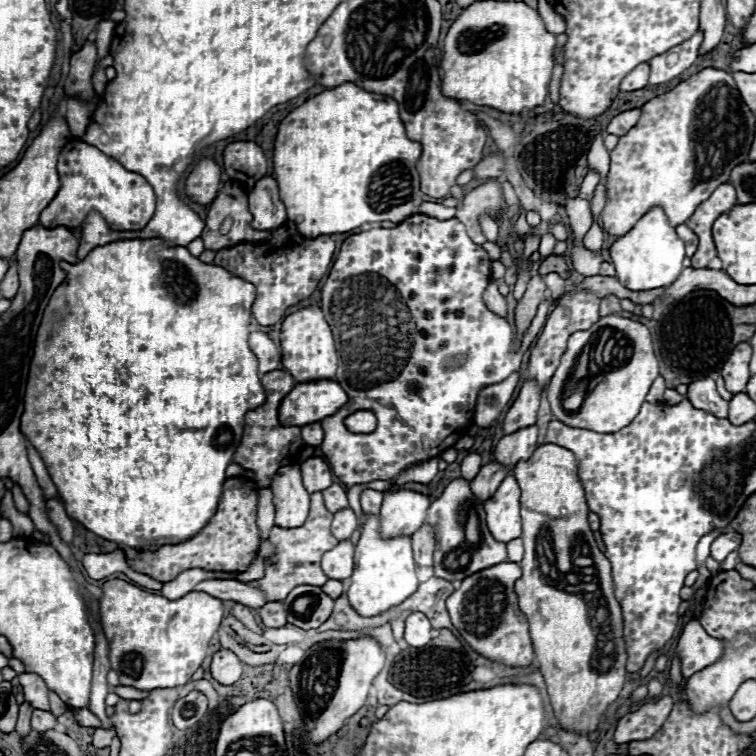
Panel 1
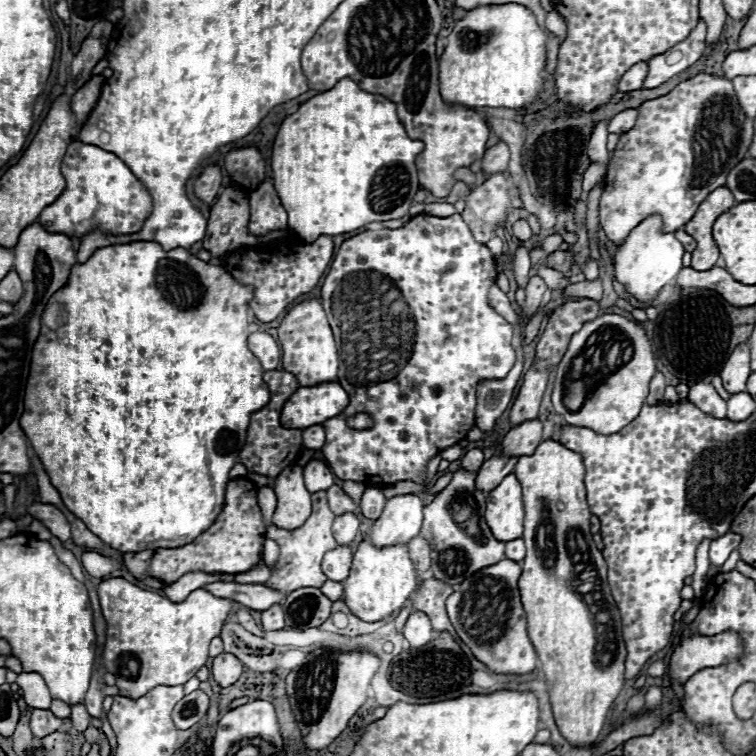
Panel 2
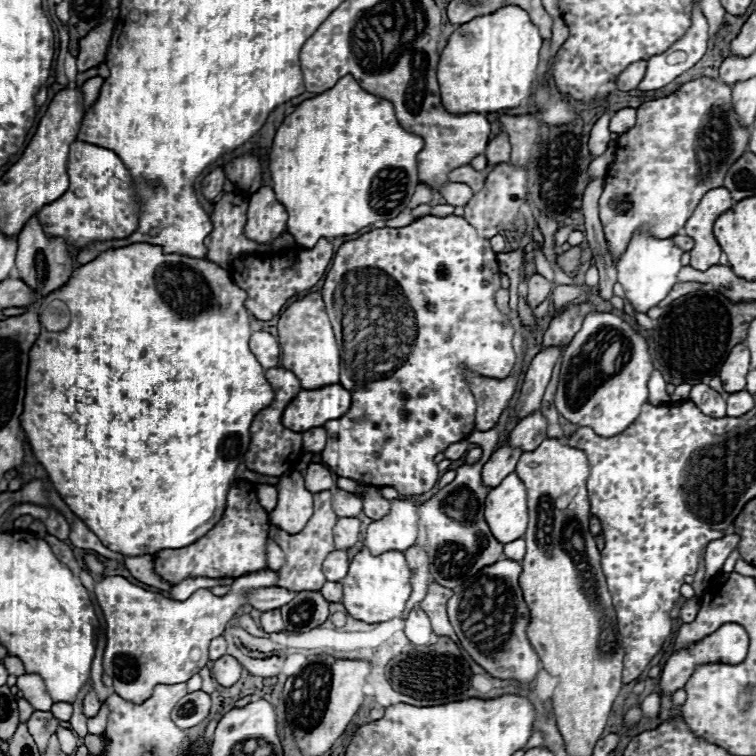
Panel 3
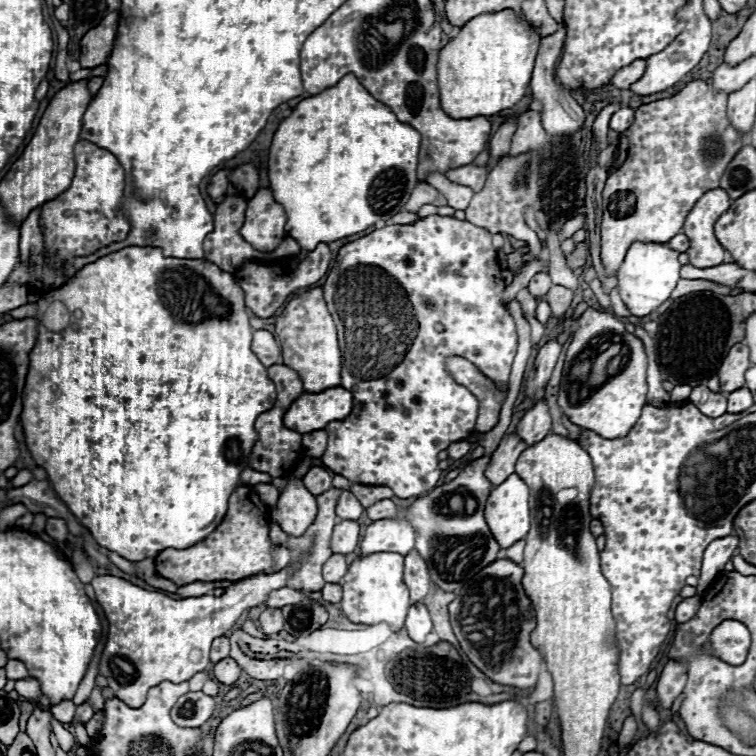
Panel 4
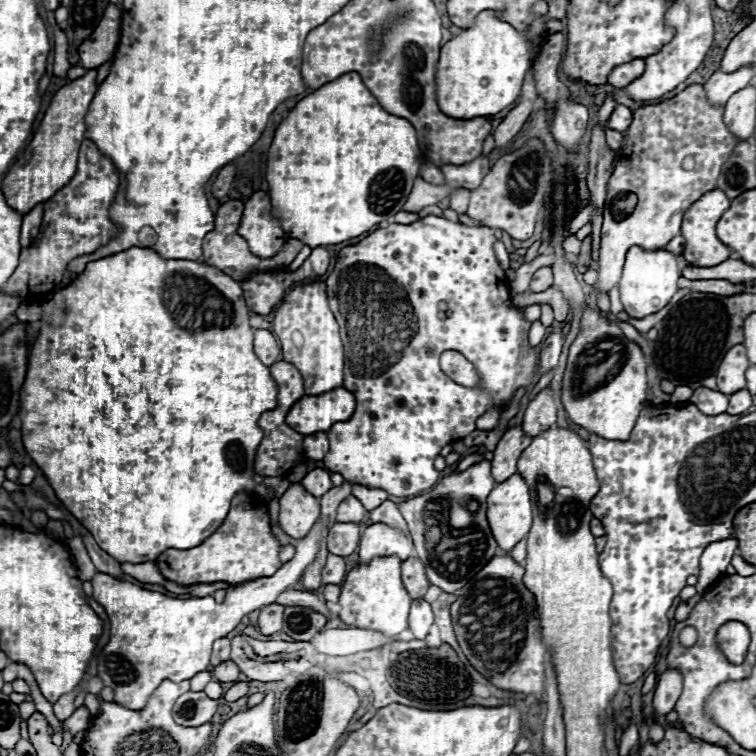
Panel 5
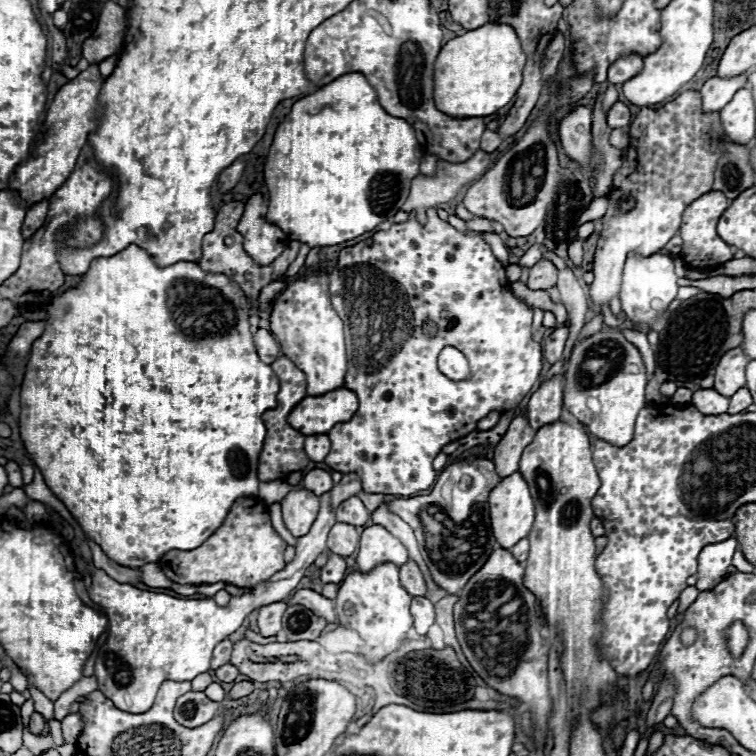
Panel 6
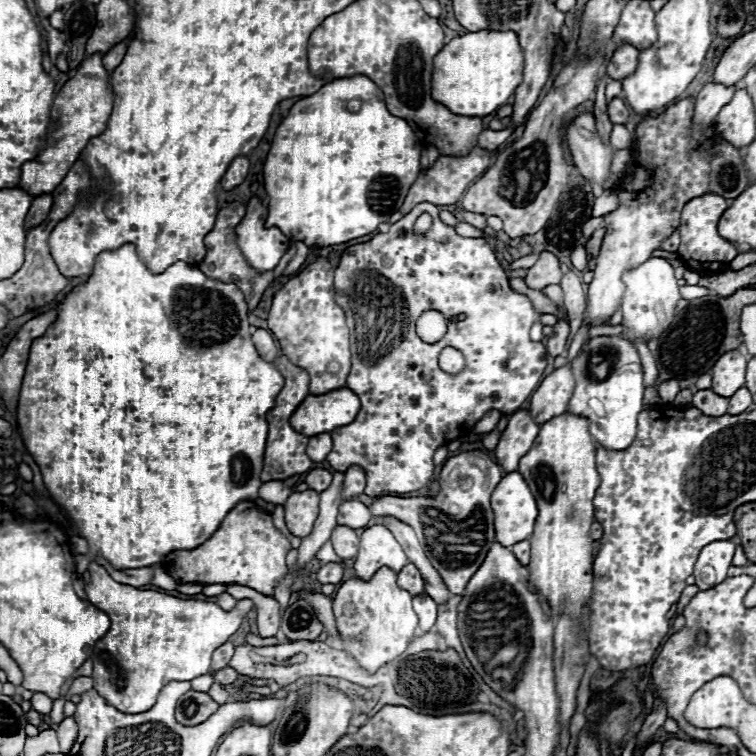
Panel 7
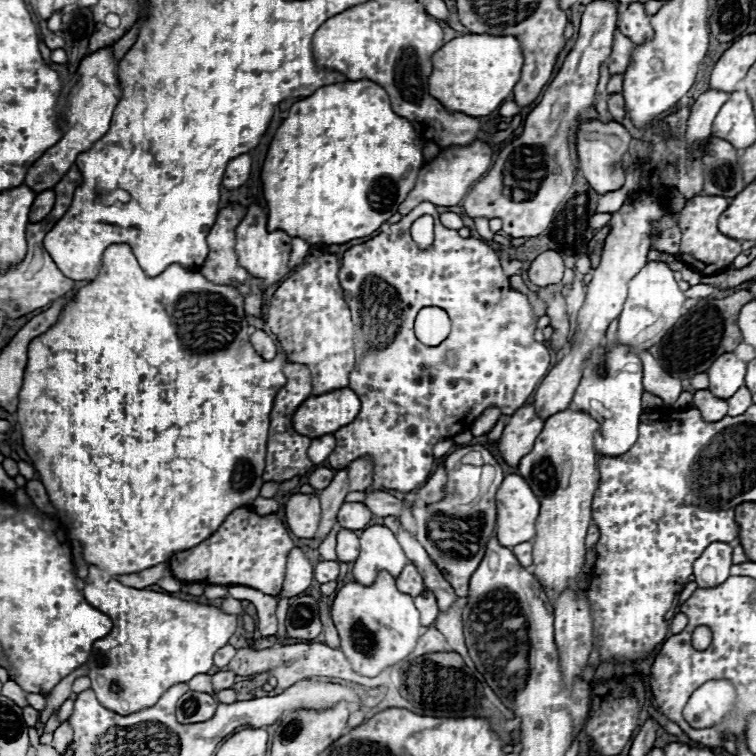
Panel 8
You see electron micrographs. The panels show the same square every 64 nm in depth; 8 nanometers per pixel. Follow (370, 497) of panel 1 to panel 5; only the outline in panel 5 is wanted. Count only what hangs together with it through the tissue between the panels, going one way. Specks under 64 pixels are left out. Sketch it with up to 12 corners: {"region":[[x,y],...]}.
{"region":[[384,500],[370,510],[372,522],[384,522],[396,530],[408,532],[398,506]]}

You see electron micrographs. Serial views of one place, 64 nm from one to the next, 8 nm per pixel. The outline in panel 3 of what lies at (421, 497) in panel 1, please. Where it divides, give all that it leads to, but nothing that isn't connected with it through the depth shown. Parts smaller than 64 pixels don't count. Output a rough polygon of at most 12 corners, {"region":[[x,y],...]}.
{"region":[[392,500],[368,526],[374,554],[408,550],[418,536],[418,504]]}

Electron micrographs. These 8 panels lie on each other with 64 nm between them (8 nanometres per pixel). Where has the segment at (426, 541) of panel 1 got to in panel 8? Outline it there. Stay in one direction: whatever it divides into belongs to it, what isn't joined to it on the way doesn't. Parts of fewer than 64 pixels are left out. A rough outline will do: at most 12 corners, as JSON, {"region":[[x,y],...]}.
{"region":[[406,564],[396,578],[398,590],[410,596],[424,592],[422,576],[414,564]]}

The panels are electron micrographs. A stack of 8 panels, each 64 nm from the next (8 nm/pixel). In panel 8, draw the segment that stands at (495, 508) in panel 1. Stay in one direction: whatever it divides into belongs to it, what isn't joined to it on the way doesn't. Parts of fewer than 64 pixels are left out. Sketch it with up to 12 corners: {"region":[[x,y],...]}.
{"region":[[518,474],[496,492],[502,546],[534,538],[540,502]]}

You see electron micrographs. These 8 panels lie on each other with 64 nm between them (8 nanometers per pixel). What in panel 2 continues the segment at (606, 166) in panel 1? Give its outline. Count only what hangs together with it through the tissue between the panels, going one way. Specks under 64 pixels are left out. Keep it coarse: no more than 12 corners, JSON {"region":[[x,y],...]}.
{"region":[[606,122],[594,128],[588,142],[590,162],[608,166]]}

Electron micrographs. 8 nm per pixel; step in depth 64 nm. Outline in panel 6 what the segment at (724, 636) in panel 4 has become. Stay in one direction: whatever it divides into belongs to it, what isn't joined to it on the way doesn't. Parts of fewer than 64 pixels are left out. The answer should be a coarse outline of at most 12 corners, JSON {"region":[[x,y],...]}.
{"region":[[742,622],[726,630],[726,646],[734,658],[742,656],[748,632]]}

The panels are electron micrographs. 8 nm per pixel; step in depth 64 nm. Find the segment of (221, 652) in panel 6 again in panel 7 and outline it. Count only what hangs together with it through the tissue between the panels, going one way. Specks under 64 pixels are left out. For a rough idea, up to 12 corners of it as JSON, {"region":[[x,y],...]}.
{"region":[[230,642],[214,650],[212,670],[224,668],[234,654]]}

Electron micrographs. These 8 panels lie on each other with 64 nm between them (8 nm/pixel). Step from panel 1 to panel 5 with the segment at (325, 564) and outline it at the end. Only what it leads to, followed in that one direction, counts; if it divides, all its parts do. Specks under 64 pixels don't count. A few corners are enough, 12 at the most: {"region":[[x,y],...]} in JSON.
{"region":[[334,554],[322,570],[324,584],[340,584],[346,576],[344,558]]}

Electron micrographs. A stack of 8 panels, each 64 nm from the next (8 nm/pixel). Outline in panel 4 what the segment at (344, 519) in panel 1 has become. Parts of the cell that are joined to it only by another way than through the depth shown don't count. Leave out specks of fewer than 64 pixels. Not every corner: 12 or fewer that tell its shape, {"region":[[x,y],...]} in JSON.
{"region":[[340,520],[332,534],[332,552],[348,554],[356,548],[360,526]]}

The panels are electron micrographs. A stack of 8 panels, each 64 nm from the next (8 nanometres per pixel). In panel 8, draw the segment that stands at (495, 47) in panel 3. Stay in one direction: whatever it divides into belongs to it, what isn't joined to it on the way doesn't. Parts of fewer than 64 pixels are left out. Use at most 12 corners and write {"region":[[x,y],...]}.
{"region":[[464,34],[432,56],[430,94],[488,116],[522,72],[514,36]]}

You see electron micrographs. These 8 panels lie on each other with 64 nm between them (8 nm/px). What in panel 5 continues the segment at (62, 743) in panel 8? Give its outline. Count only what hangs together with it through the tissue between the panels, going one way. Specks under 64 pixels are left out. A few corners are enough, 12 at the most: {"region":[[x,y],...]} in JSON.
{"region":[[86,706],[76,708],[64,730],[74,738],[80,730],[88,728],[92,714]]}

